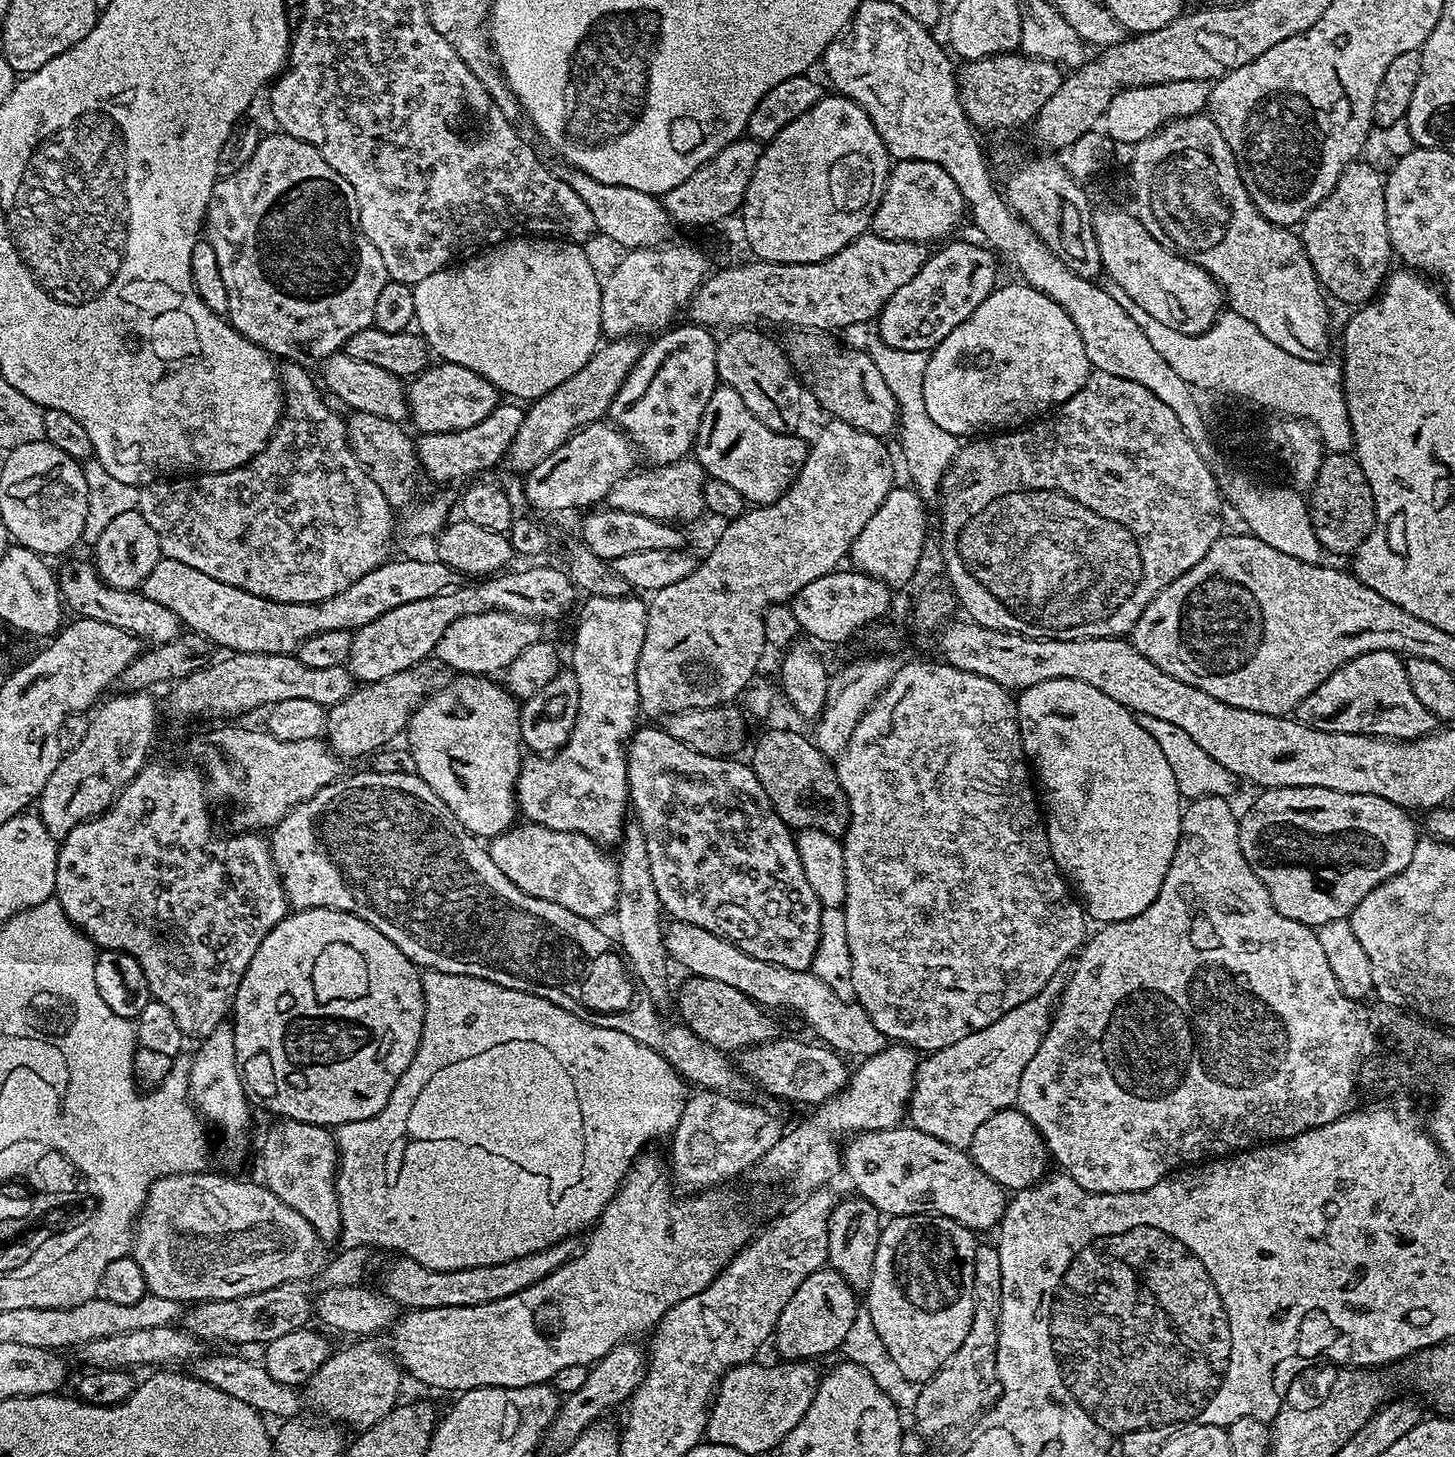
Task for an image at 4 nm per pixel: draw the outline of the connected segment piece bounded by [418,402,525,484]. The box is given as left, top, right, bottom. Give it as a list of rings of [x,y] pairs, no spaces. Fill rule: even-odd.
[[[501,402],[493,412],[486,414],[486,418],[482,418],[482,422],[478,422],[478,426],[466,426],[466,430],[453,432],[423,433],[418,440],[423,475],[444,484],[447,480],[460,480],[463,476],[479,477],[476,476],[479,472],[484,472],[495,464],[499,465],[508,452],[508,447],[514,442],[518,428],[522,426],[524,414],[525,409],[519,403]]]

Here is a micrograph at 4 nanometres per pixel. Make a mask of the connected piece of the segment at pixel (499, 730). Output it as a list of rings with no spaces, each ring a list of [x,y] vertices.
[[[460,674],[449,679],[444,687],[416,707],[406,729],[408,748],[412,751],[411,767],[416,775],[422,777],[426,786],[430,786],[430,790],[434,790],[442,802],[446,802],[462,827],[477,838],[500,836],[518,820],[516,780],[520,777],[522,763],[521,701],[503,683],[496,681],[495,684],[492,680],[495,679],[487,675],[471,674]]]

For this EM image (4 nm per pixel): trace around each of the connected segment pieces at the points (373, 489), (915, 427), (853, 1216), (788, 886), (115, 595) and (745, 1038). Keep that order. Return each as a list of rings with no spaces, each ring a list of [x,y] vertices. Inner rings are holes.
[[[284,362],[284,363],[281,363],[281,364],[280,364],[280,365],[279,365],[279,368],[278,368],[278,371],[279,371],[279,373],[280,373],[280,387],[281,387],[281,389],[282,389],[282,391],[283,391],[283,393],[284,393],[284,411],[283,411],[283,413],[282,413],[282,415],[281,415],[281,418],[280,418],[280,423],[279,423],[279,424],[277,424],[277,425],[276,425],[276,428],[275,428],[275,429],[274,429],[274,430],[273,430],[273,431],[272,431],[272,437],[270,437],[270,438],[269,438],[269,439],[268,439],[268,444],[267,444],[267,446],[265,446],[265,448],[264,448],[264,449],[262,449],[262,451],[261,451],[261,452],[260,452],[260,453],[259,453],[259,454],[258,454],[258,455],[257,455],[257,456],[255,456],[255,457],[254,457],[254,458],[253,458],[253,460],[251,460],[251,461],[250,461],[250,463],[249,463],[249,464],[246,464],[246,465],[244,465],[244,467],[243,467],[243,468],[235,468],[235,469],[234,469],[234,470],[230,470],[230,471],[229,471],[229,472],[214,472],[214,473],[211,473],[211,474],[196,474],[196,475],[193,475],[193,476],[192,476],[192,477],[191,477],[191,478],[161,478],[161,479],[159,479],[159,480],[155,480],[155,481],[154,481],[154,483],[153,483],[153,484],[146,484],[146,485],[143,485],[143,487],[141,487],[141,488],[140,488],[140,506],[139,506],[139,509],[138,509],[138,511],[140,511],[140,513],[141,513],[141,514],[142,514],[142,518],[146,518],[146,522],[150,522],[150,526],[151,526],[151,527],[152,527],[152,529],[153,529],[153,530],[154,530],[154,534],[158,534],[158,542],[159,542],[159,543],[160,543],[160,550],[161,550],[161,553],[163,553],[163,555],[164,555],[164,556],[165,556],[165,557],[167,557],[167,559],[169,559],[169,560],[177,560],[177,561],[178,561],[178,562],[186,562],[186,566],[194,566],[194,570],[202,570],[202,574],[210,574],[210,578],[218,578],[218,582],[226,582],[226,586],[238,586],[238,587],[239,587],[239,588],[241,588],[241,589],[242,589],[242,590],[246,590],[246,591],[247,591],[247,592],[249,592],[249,593],[250,593],[250,594],[258,594],[258,595],[259,595],[259,596],[261,596],[261,597],[262,597],[262,598],[266,598],[266,599],[267,599],[267,600],[276,600],[276,601],[278,601],[278,603],[279,603],[279,604],[313,604],[313,603],[314,603],[314,602],[322,602],[322,601],[323,601],[323,600],[325,600],[325,599],[326,599],[326,598],[334,598],[334,594],[342,594],[342,590],[346,590],[346,586],[354,586],[354,582],[358,582],[358,578],[362,578],[362,574],[370,574],[370,570],[374,570],[374,569],[375,569],[375,568],[376,568],[376,567],[378,567],[378,565],[379,565],[379,564],[382,564],[382,563],[385,563],[385,561],[387,561],[387,560],[388,560],[388,559],[389,559],[389,556],[390,556],[390,553],[388,553],[388,551],[390,551],[390,550],[391,550],[391,548],[392,548],[392,531],[394,531],[394,530],[395,530],[395,528],[398,528],[398,524],[397,524],[397,521],[396,521],[396,524],[395,524],[395,522],[394,522],[394,521],[392,521],[392,515],[394,515],[394,509],[393,509],[393,506],[392,506],[392,503],[390,503],[390,502],[389,502],[389,501],[388,501],[388,499],[387,499],[387,498],[386,498],[386,494],[382,494],[382,490],[378,490],[378,482],[374,482],[374,478],[370,478],[370,474],[369,474],[369,473],[368,473],[368,471],[367,471],[367,470],[366,470],[366,469],[364,469],[364,468],[363,468],[363,466],[362,466],[362,465],[361,465],[361,464],[360,464],[360,463],[359,463],[359,462],[358,462],[358,458],[357,458],[357,457],[356,457],[356,456],[355,456],[355,454],[353,454],[353,452],[352,452],[352,448],[351,448],[351,446],[350,446],[350,445],[348,445],[348,425],[347,425],[347,423],[346,423],[346,420],[345,420],[345,417],[344,417],[344,416],[343,416],[343,415],[342,415],[342,416],[341,416],[341,417],[340,417],[340,416],[339,416],[339,414],[338,414],[338,413],[336,413],[336,412],[335,412],[335,410],[334,410],[334,409],[332,409],[332,408],[331,408],[331,406],[330,406],[330,405],[328,405],[328,404],[327,404],[327,402],[326,402],[326,401],[324,401],[324,400],[323,400],[323,398],[322,398],[322,397],[320,397],[320,392],[321,392],[321,389],[320,389],[320,388],[319,388],[319,387],[318,387],[318,384],[317,384],[317,388],[318,388],[318,389],[316,389],[316,384],[315,384],[315,382],[314,382],[314,381],[312,381],[312,376],[311,376],[311,374],[310,374],[310,373],[308,373],[308,372],[311,372],[311,371],[309,371],[309,369],[308,369],[308,368],[307,368],[307,367],[305,367],[305,365],[302,365],[302,364],[293,364],[293,363],[291,363],[291,362]]]
[[[874,340],[868,346],[868,353],[882,371],[886,386],[889,386],[899,404],[898,437],[900,436],[906,470],[911,478],[909,481],[925,502],[932,502],[935,496],[937,499],[944,475],[959,452],[960,440],[948,430],[942,429],[942,426],[935,425],[934,418],[926,411],[922,387],[929,355],[922,351],[894,350],[881,340]]]
[[[851,1194],[837,1199],[828,1219],[827,1267],[834,1269],[858,1294],[867,1293],[874,1266],[874,1250],[878,1250],[878,1238],[882,1227],[882,1214],[866,1198]]]
[[[637,727],[628,741],[628,799],[634,811],[635,821],[639,824],[642,834],[646,834],[646,850],[650,853],[650,875],[654,877],[654,890],[658,890],[660,907],[665,913],[669,912],[672,920],[681,920],[694,926],[702,926],[702,930],[710,930],[710,934],[731,940],[746,954],[758,958],[762,962],[770,962],[778,966],[786,966],[786,970],[809,971],[816,957],[820,945],[820,927],[824,908],[820,903],[818,894],[814,894],[814,886],[810,886],[806,878],[804,863],[796,849],[793,829],[778,818],[772,809],[770,798],[758,782],[755,772],[748,762],[740,758],[725,758],[722,756],[707,756],[674,738],[663,727],[644,728]]]
[[[73,559],[58,572],[58,587],[63,603],[77,617],[94,622],[106,622],[106,626],[118,626],[118,630],[126,630],[137,640],[149,645],[165,644],[181,635],[182,625],[178,617],[170,614],[166,606],[158,606],[158,602],[150,602],[143,592],[126,588],[111,588],[96,573],[95,563],[87,560]]]
[[[689,975],[687,979],[680,990],[678,988],[678,1014],[680,1012],[679,1019],[687,1028],[694,1030],[698,1038],[710,1042],[710,1046],[725,1054],[736,1054],[777,1039],[776,1024],[768,1017],[771,1015],[742,994],[742,990],[734,990],[734,986],[726,986],[726,982],[714,982],[714,978]]]

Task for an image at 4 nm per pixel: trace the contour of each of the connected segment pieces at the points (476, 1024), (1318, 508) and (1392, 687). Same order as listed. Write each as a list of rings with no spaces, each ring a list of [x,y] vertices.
[[[428,970],[423,973],[422,979],[424,982],[424,1026],[422,1028],[422,1038],[420,1039],[418,1050],[406,1070],[406,1074],[402,1074],[402,1078],[398,1078],[394,1090],[390,1094],[390,1102],[386,1102],[386,1106],[382,1106],[382,1110],[378,1110],[378,1114],[374,1114],[374,1118],[366,1118],[362,1122],[350,1122],[349,1124],[339,1125],[334,1132],[336,1146],[340,1150],[340,1167],[336,1174],[336,1193],[338,1194],[340,1213],[342,1214],[342,1230],[340,1231],[339,1243],[344,1248],[363,1248],[365,1246],[371,1246],[376,1250],[379,1250],[379,1248],[389,1248],[392,1254],[409,1256],[414,1262],[434,1270],[466,1270],[476,1266],[494,1266],[502,1262],[510,1262],[516,1258],[534,1254],[538,1250],[546,1250],[558,1242],[575,1237],[577,1234],[580,1234],[576,1232],[582,1231],[583,1228],[585,1230],[591,1229],[593,1224],[599,1221],[602,1210],[608,1205],[610,1198],[614,1198],[614,1194],[618,1191],[620,1185],[624,1183],[628,1169],[632,1167],[637,1157],[647,1149],[644,1147],[651,1140],[658,1139],[659,1136],[668,1138],[675,1132],[678,1126],[678,1118],[682,1118],[682,1110],[686,1106],[690,1095],[690,1088],[684,1077],[679,1076],[675,1072],[670,1066],[670,1062],[666,1062],[666,1058],[662,1058],[650,1046],[630,1038],[630,1034],[622,1034],[618,1030],[594,1026],[590,1022],[586,1022],[582,1018],[562,1010],[562,1006],[554,1006],[554,1002],[546,1002],[546,998],[538,998],[534,994],[526,994],[522,990],[510,990],[506,986],[498,986],[494,982],[486,982],[482,978],[474,978],[473,976],[451,976],[450,974]]]
[[[1333,452],[1325,455],[1321,462],[1321,468],[1318,470],[1317,478],[1311,484],[1310,493],[1312,493],[1312,496],[1309,495],[1307,497],[1308,510],[1306,515],[1314,526],[1314,534],[1318,538],[1321,549],[1323,549],[1325,553],[1333,552],[1336,556],[1345,556],[1345,558],[1351,557],[1362,546],[1362,542],[1366,542],[1366,538],[1370,534],[1370,530],[1374,525],[1376,525],[1376,503],[1374,502],[1374,494],[1370,490],[1370,482],[1366,482],[1366,474],[1362,474],[1362,466],[1356,460],[1355,455],[1345,454],[1343,452]]]
[[[1395,652],[1362,654],[1343,664],[1337,672],[1326,678],[1326,682],[1322,682],[1322,686],[1318,686],[1318,690],[1311,692],[1302,701],[1298,709],[1298,719],[1300,723],[1314,730],[1363,736],[1387,736],[1394,740],[1417,740],[1420,736],[1432,735],[1438,728],[1434,713],[1426,710],[1426,706],[1418,702],[1414,690],[1410,690],[1410,678],[1405,661]]]

